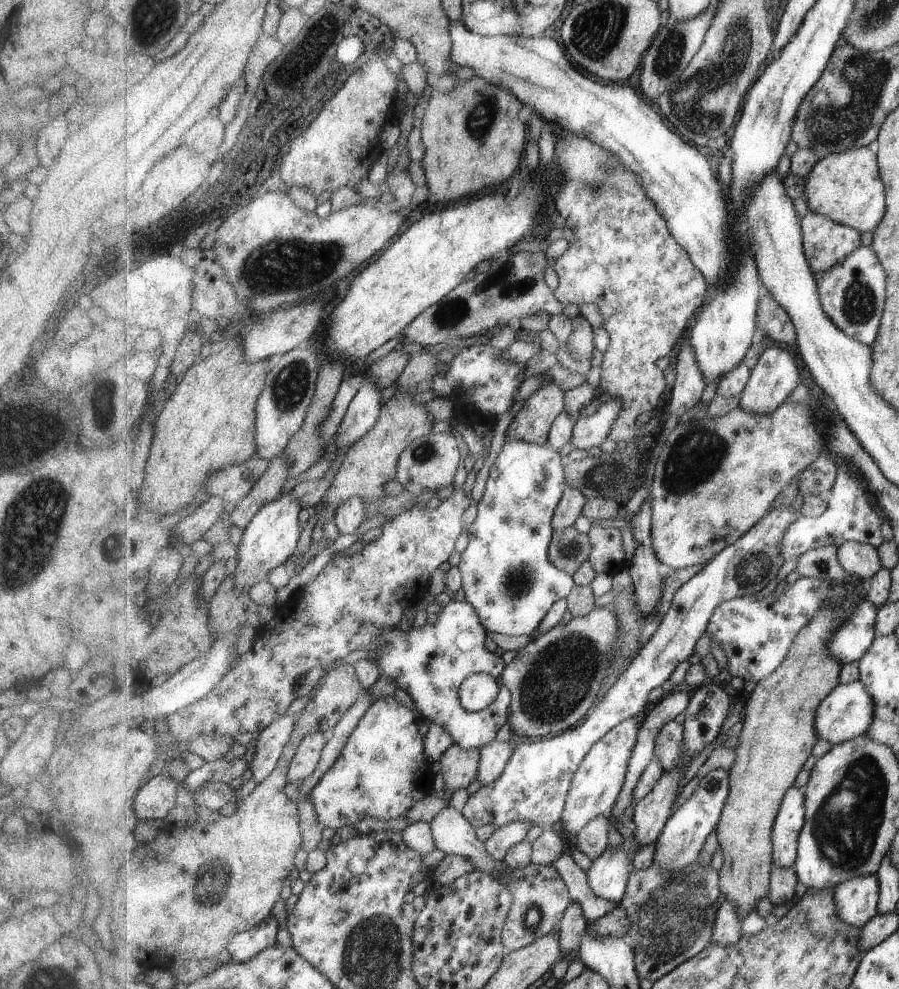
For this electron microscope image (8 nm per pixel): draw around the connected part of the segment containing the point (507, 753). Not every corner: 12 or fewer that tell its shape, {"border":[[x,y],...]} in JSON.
{"border":[[509,741],[490,742],[480,750],[478,781],[501,778],[513,753]]}

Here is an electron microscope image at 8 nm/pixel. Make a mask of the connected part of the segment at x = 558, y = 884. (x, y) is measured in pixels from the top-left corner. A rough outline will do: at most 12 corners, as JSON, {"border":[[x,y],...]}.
{"border":[[508,866],[508,952],[557,931],[573,900],[554,866]]}

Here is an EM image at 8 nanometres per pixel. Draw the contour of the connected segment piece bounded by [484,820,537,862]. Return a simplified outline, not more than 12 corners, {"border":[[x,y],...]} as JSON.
{"border":[[519,820],[496,829],[484,842],[504,861],[523,842],[535,822]]}

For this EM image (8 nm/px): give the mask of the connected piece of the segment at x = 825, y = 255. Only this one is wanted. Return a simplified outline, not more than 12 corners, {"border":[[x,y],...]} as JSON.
{"border":[[811,209],[802,218],[816,276],[863,246],[860,230]]}

